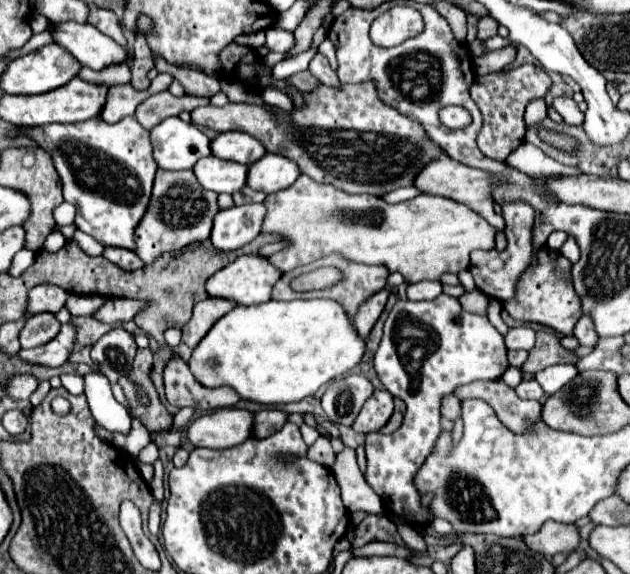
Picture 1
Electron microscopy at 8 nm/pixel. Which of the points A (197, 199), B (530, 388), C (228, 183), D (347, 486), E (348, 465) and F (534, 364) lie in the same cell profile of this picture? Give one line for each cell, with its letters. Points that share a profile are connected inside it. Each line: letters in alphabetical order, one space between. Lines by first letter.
A
B
C
D E
F

